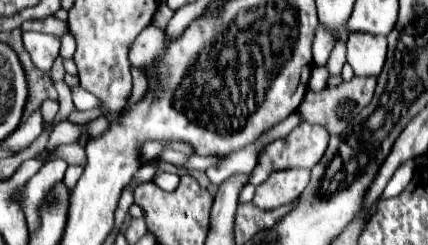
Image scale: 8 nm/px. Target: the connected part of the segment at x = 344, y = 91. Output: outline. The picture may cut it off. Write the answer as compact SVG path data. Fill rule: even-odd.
M354 76L350 82L344 82L336 88L328 88L328 90L322 90L322 92L308 92L304 96L302 104L298 106L298 110L302 114L302 120L306 120L310 124L320 124L320 126L328 128L330 134L340 134L348 126L350 118L354 118L372 100L374 88L376 88L376 78Z

